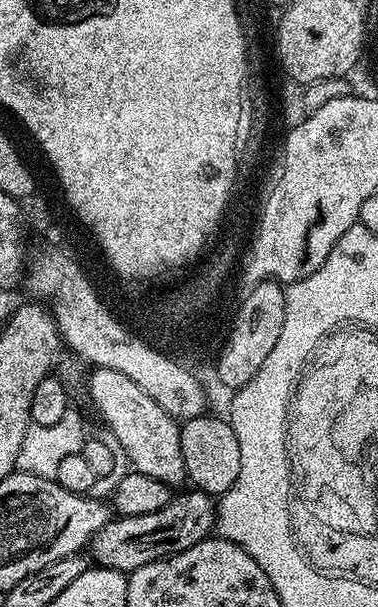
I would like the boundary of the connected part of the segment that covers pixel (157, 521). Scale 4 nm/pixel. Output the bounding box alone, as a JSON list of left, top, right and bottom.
[88,488,216,572]

